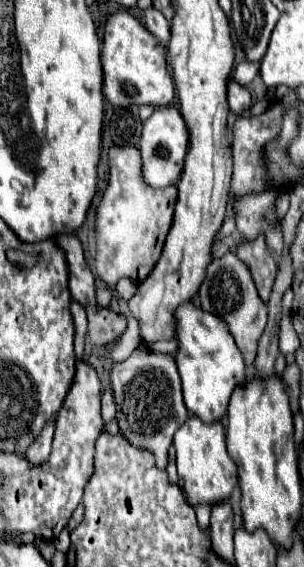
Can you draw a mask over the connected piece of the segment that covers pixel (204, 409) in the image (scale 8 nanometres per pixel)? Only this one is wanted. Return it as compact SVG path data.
M184 303L176 311L176 339L180 343L176 363L182 377L184 403L190 413L204 423L222 421L228 409L230 395L236 385L248 381L242 353L234 345L234 337L212 313L202 313L194 303Z

